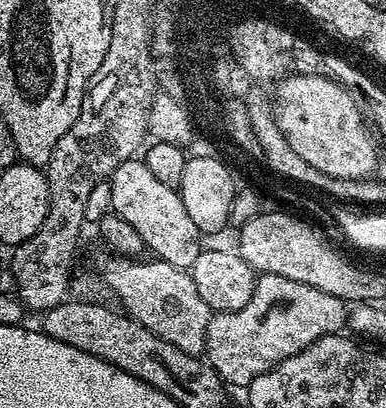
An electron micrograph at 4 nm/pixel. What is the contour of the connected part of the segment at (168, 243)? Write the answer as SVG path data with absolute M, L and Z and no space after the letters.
M139 157L126 159L111 174L109 182L112 212L129 221L129 224L137 229L146 250L154 258L164 259L169 265L190 269L201 250L201 232L197 225L193 225L178 190L165 185L165 181L157 181L157 177L153 177L153 172L149 170L149 165L145 165Z

